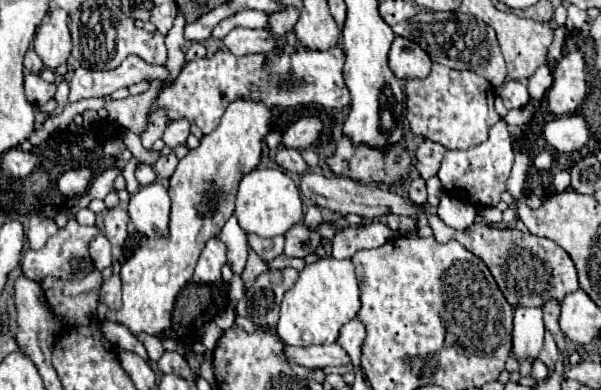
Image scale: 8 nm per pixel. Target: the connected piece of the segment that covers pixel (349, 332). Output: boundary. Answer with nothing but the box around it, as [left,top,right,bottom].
[338,318,366,368]

